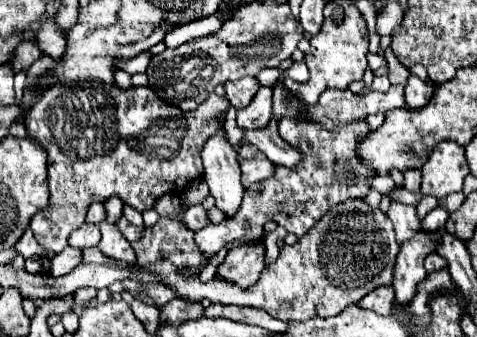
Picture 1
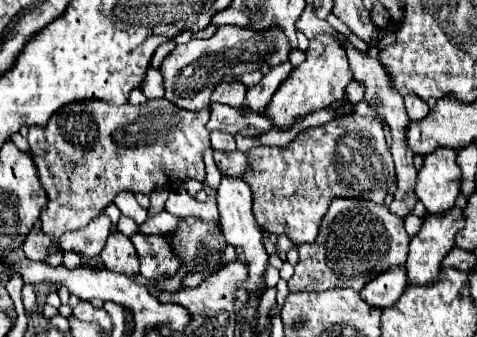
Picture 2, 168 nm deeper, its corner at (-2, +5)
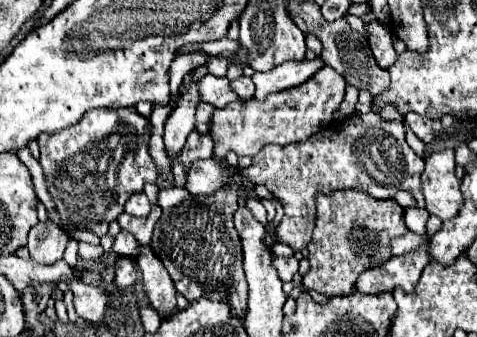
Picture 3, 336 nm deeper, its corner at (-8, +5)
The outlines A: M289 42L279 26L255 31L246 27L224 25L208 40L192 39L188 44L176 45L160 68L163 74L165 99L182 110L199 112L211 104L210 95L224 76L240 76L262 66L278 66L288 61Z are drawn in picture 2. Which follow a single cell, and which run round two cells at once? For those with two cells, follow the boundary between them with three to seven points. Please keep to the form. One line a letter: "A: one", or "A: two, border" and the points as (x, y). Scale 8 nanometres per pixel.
A: one

